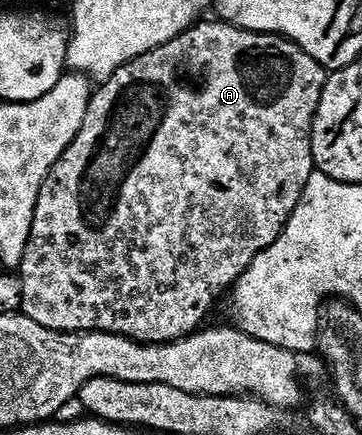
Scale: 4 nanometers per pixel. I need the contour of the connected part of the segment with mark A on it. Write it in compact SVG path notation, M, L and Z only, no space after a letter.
M221 21L206 22L195 23L190 30L180 33L172 41L136 57L131 63L125 63L120 69L116 69L116 73L111 79L105 80L99 86L102 87L99 91L97 88L91 94L88 113L84 117L84 125L80 125L80 133L76 133L72 145L68 145L68 149L64 149L60 161L56 161L56 165L52 165L52 169L40 189L32 217L32 233L28 237L28 245L24 249L20 268L20 274L24 281L24 305L21 314L36 321L36 325L44 325L44 329L52 329L53 331L72 331L75 333L107 331L110 335L123 335L129 339L135 339L137 343L172 343L175 339L185 339L186 336L194 334L205 324L202 322L209 317L210 310L214 307L214 299L220 298L225 291L227 294L233 288L239 277L248 269L248 265L252 265L252 261L256 261L256 257L260 253L264 253L264 249L268 249L268 245L272 245L276 241L276 237L280 237L287 221L292 217L292 213L308 185L308 177L312 177L312 173L316 169L312 157L310 134L314 128L314 114L320 105L320 97L324 93L324 85L328 78L327 68L320 66L315 59L308 53L304 53L304 49L298 47L291 39L283 39L281 35L264 35L260 31L245 31L239 27L233 27L231 23Z

